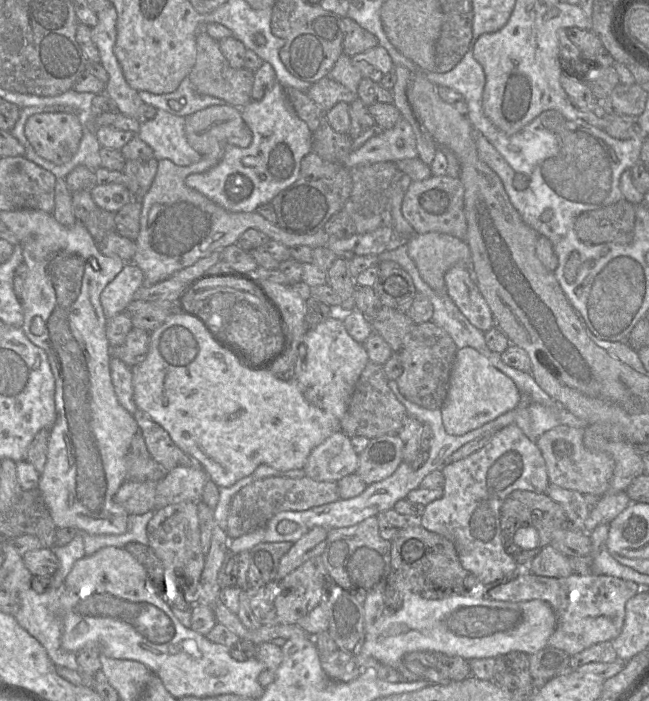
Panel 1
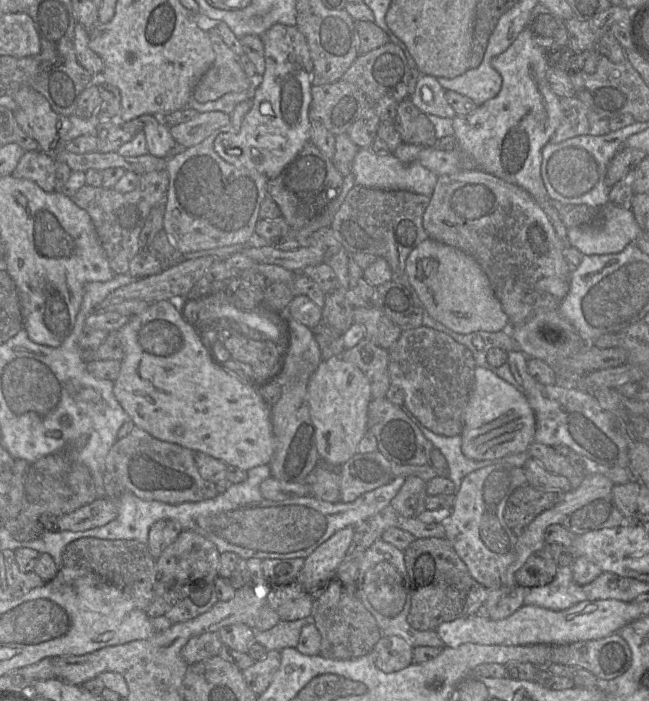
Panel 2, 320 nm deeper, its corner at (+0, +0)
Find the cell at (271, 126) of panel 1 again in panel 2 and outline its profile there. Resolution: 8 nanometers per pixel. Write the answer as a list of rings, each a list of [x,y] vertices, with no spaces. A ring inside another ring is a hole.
[[[274,24],[260,37],[264,44],[265,72],[254,92],[252,108],[245,115],[240,131],[219,134],[214,149],[226,162],[254,169],[270,180],[310,141],[313,61],[307,41],[296,26]]]

